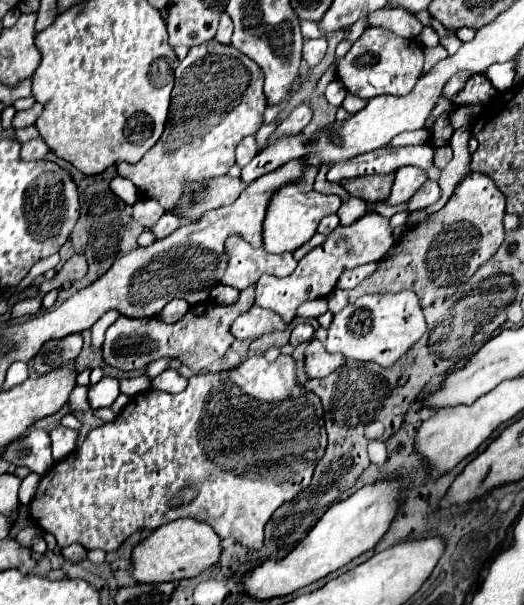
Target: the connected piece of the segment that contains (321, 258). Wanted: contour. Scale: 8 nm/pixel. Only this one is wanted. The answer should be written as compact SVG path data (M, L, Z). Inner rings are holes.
M369 212L351 226L343 228L339 226L333 234L327 236L327 242L323 246L313 248L307 256L303 256L295 268L293 274L287 278L275 278L275 276L261 276L255 286L255 304L261 308L269 308L277 312L285 322L291 322L295 318L295 310L305 300L325 298L329 292L335 290L335 284L341 276L341 272L355 268L359 264L367 264L373 260L381 260L389 248L393 246L393 234L387 226L387 218L383 218L377 212ZM341 236L347 236L347 240L341 240Z

